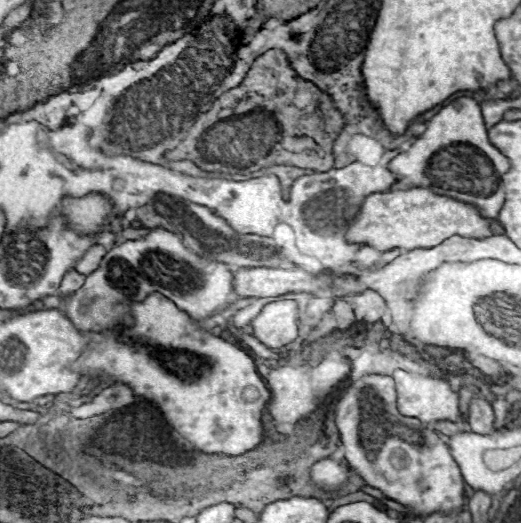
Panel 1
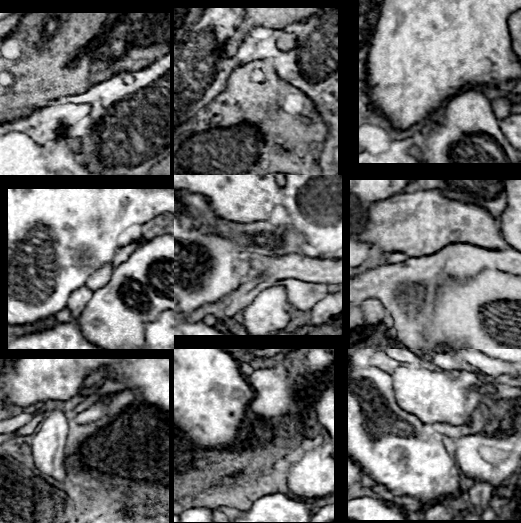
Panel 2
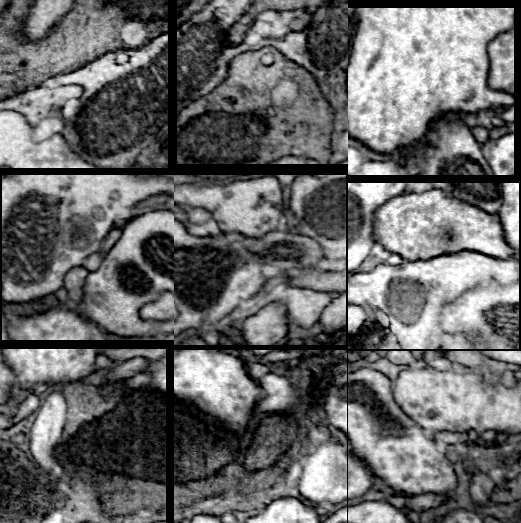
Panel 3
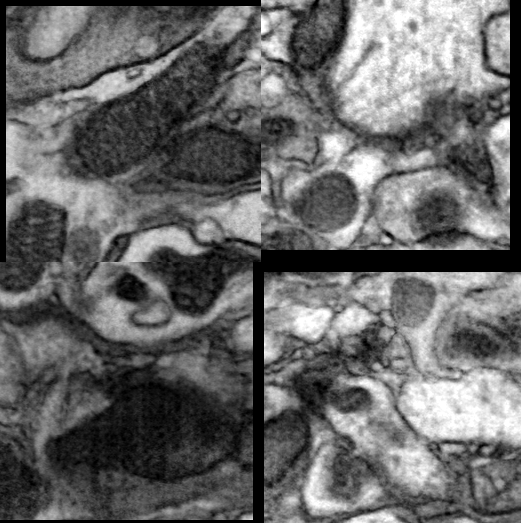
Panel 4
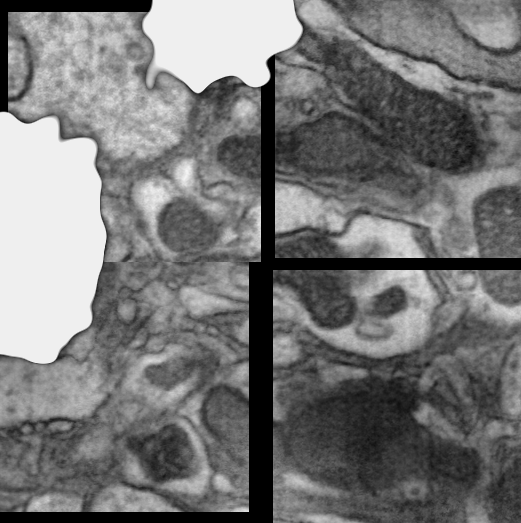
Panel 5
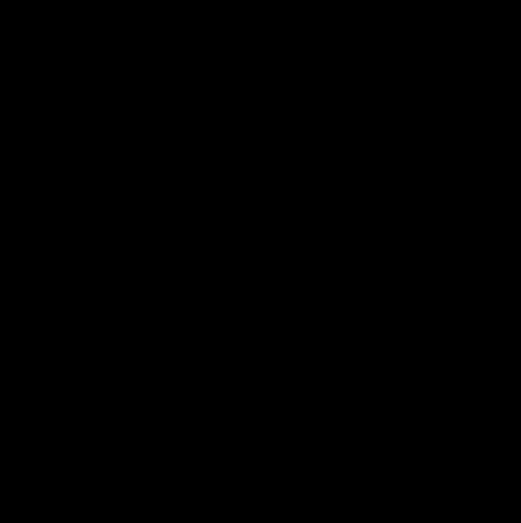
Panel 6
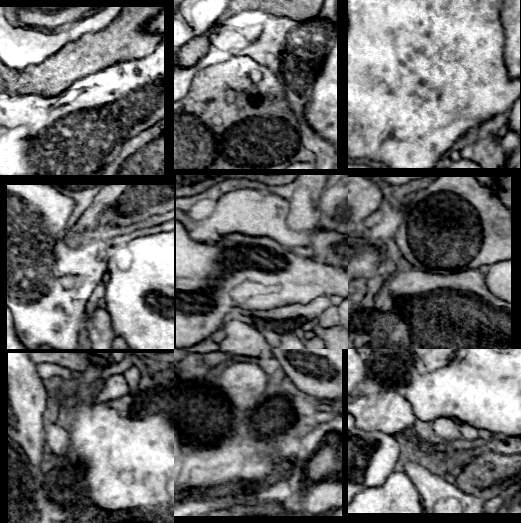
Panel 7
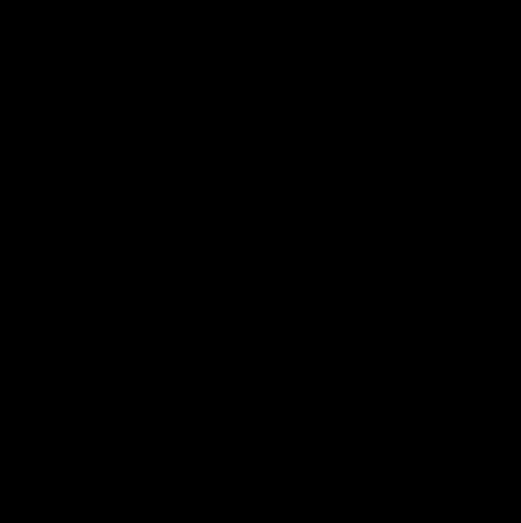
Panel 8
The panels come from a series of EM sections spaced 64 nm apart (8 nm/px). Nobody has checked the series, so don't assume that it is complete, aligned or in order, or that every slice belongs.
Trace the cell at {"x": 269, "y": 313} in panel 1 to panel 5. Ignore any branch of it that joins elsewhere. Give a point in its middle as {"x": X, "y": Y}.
{"x": 281, "y": 349}

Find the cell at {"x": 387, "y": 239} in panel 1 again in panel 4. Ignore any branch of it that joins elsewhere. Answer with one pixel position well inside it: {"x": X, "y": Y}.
{"x": 427, "y": 205}

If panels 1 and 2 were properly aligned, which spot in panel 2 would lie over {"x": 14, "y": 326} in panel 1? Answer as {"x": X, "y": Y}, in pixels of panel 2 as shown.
{"x": 21, "y": 340}

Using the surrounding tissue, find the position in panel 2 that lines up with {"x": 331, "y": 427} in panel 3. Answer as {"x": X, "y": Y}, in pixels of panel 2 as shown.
{"x": 318, "y": 425}

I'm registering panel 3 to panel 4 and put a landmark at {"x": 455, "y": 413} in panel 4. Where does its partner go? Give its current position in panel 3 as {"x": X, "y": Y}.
{"x": 452, "y": 405}

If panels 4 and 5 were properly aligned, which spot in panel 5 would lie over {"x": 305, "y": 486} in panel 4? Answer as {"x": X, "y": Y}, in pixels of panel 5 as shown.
{"x": 206, "y": 464}

